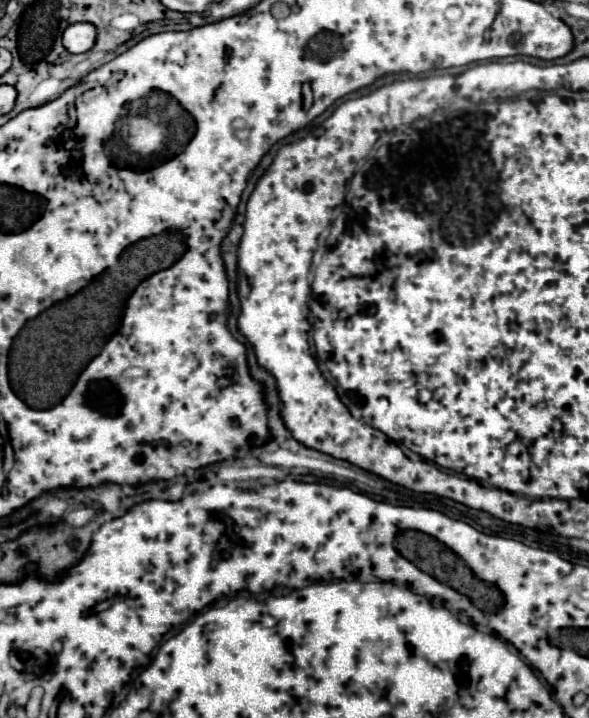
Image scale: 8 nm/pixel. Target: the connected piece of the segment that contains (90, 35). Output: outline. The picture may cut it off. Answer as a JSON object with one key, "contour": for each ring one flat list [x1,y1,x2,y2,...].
{"contour":[[90,23,68,25,62,35,62,43,70,53,90,51,94,47,94,41,96,41,96,27]]}

